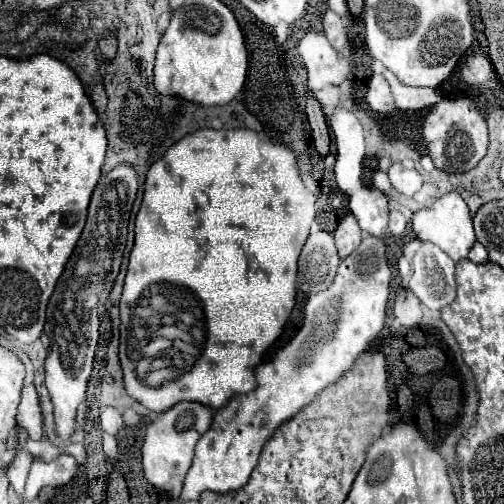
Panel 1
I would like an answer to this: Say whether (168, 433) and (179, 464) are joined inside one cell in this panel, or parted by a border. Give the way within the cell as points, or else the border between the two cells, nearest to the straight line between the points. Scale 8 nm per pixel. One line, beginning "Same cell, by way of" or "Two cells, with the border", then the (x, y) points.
Same cell, by way of (183, 465)

